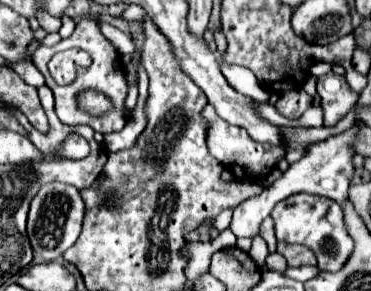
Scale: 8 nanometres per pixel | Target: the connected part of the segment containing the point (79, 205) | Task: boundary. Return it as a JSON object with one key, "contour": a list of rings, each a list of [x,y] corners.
{"contour":[[[64,182],[44,184],[40,192],[34,196],[28,212],[28,238],[34,252],[42,256],[46,262],[60,258],[78,240],[82,218],[84,218],[84,200],[74,186]]]}

